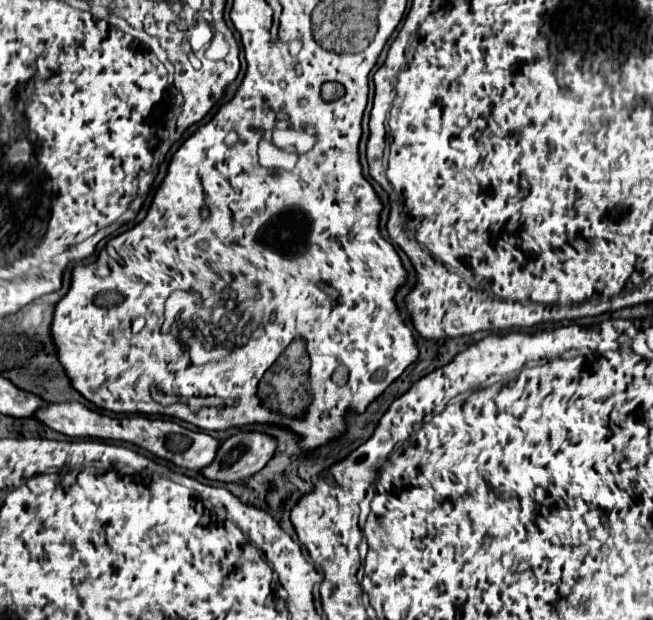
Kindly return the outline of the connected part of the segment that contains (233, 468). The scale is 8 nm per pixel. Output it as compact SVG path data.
M239 431L217 449L215 459L199 473L211 481L237 483L251 477L273 457L277 441L265 433Z

